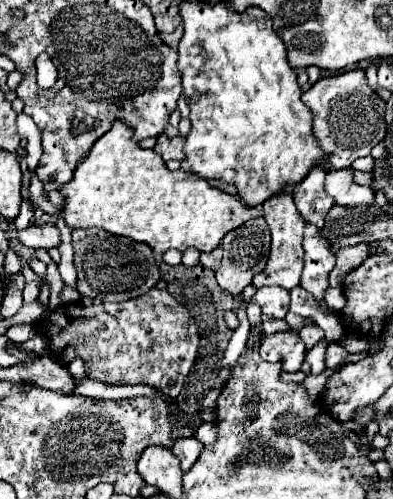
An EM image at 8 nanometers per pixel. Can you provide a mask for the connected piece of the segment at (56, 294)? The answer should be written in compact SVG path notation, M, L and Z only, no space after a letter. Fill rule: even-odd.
M55 262L47 264L47 274L45 274L47 282L49 282L50 295L49 295L49 308L55 310L62 305L61 290L63 290L63 280L59 274L59 268Z

